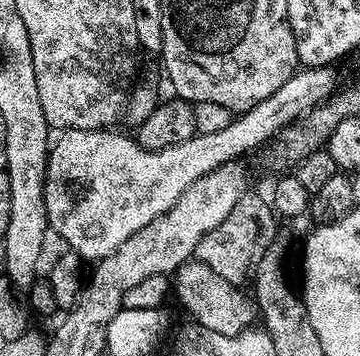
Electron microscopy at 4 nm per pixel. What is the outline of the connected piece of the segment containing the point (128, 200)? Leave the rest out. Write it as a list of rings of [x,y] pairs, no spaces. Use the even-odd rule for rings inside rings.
[[[332,66],[328,67],[306,67],[294,71],[291,77],[287,77],[287,81],[283,81],[283,85],[279,85],[279,89],[275,89],[275,93],[271,93],[271,97],[267,97],[263,101],[259,101],[251,109],[240,112],[231,121],[231,125],[226,125],[224,129],[218,129],[216,133],[203,133],[202,135],[192,135],[187,141],[179,141],[179,145],[167,145],[167,149],[143,149],[138,145],[136,138],[120,135],[117,129],[102,129],[100,131],[88,131],[87,129],[65,129],[60,132],[61,135],[52,140],[49,155],[45,158],[45,217],[50,228],[57,230],[57,235],[66,243],[68,250],[72,254],[80,257],[82,260],[100,261],[106,259],[115,249],[119,249],[119,245],[123,245],[123,241],[127,241],[127,237],[131,237],[131,233],[135,233],[139,229],[143,229],[143,225],[147,225],[151,221],[155,221],[155,217],[159,217],[163,213],[167,213],[167,209],[171,209],[171,205],[175,205],[175,201],[179,201],[179,197],[191,185],[195,185],[195,181],[199,181],[199,177],[203,177],[207,173],[211,173],[215,169],[219,169],[219,165],[231,163],[240,160],[241,155],[245,155],[248,151],[253,150],[264,139],[272,137],[276,131],[281,132],[288,128],[289,124],[300,120],[314,105],[322,102],[334,90],[333,82],[336,81],[337,75],[333,72]]]

